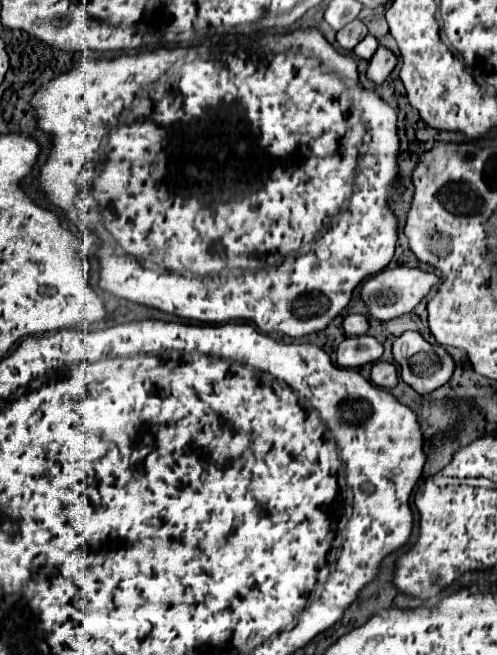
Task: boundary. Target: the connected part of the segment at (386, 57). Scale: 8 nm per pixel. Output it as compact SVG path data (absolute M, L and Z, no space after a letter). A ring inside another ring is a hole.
M379 46L377 52L373 54L373 58L369 60L369 66L367 66L367 80L373 82L373 84L381 84L389 72L395 68L395 56L385 48L385 46Z

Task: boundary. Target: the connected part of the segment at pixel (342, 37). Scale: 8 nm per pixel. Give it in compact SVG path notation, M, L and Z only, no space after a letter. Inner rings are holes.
M355 20L355 22L351 22L349 26L345 26L343 30L337 32L337 44L343 50L351 52L365 36L367 36L367 26L361 20Z

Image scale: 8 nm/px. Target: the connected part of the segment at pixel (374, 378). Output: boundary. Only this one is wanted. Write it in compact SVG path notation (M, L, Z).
M375 362L371 372L369 372L369 378L379 388L397 386L397 370L393 364L387 364L387 362Z

